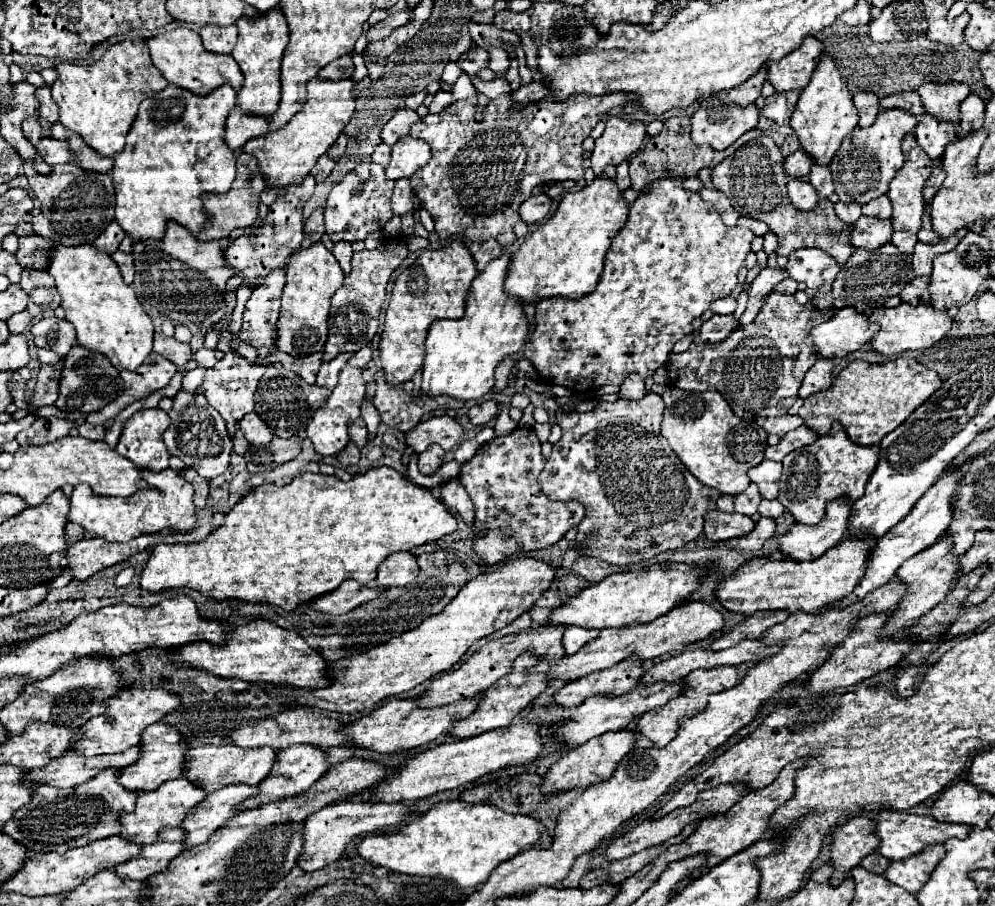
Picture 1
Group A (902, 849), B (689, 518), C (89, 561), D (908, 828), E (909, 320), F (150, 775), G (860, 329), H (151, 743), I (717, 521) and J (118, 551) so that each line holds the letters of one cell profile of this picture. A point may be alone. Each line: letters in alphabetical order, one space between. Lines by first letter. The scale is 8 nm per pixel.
A D
B
C J
E
F H
G
I

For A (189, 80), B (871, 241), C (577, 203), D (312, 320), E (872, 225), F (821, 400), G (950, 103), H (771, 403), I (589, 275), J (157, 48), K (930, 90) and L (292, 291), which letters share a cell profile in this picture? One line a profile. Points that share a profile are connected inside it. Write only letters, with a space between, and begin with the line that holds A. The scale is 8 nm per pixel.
A J
B E
C I
D L
F
G K
H

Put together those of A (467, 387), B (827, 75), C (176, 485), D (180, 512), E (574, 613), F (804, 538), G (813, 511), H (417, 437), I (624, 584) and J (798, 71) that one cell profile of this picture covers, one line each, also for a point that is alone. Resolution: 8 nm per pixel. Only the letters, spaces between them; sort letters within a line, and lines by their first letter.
A
B
C D
E I
F
G
H
J

